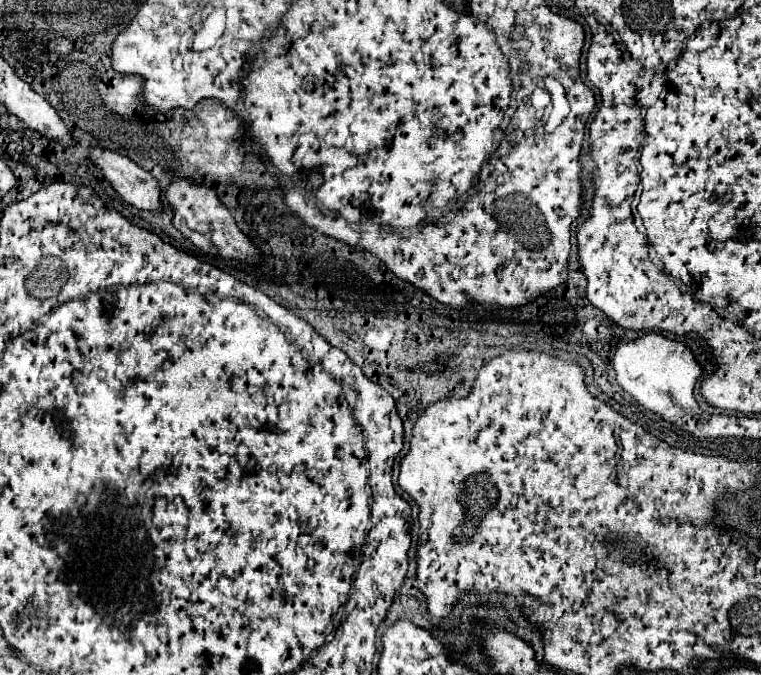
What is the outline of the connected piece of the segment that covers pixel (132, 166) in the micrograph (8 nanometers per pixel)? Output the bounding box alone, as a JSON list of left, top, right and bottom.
[91,147,163,213]

